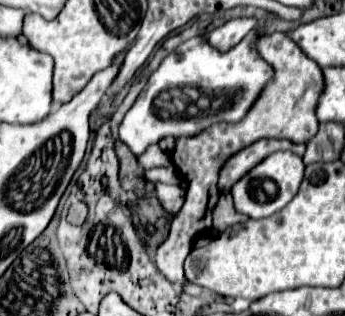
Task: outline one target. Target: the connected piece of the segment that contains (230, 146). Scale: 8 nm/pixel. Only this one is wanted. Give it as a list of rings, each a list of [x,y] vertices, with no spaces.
[[[281,32],[263,34],[257,40],[257,50],[261,58],[265,58],[275,68],[275,78],[263,90],[259,102],[253,104],[243,122],[221,122],[193,138],[181,138],[177,140],[175,152],[171,154],[175,168],[187,180],[187,200],[183,208],[173,216],[169,238],[157,248],[157,268],[169,282],[177,286],[183,286],[187,282],[183,274],[183,262],[193,250],[195,238],[203,234],[207,228],[213,228],[211,214],[219,200],[217,180],[225,162],[245,146],[251,146],[253,142],[263,138],[285,138],[297,144],[307,144],[317,134],[319,122],[315,116],[315,108],[325,88],[325,78],[319,64],[305,56],[305,52],[287,34]]]

